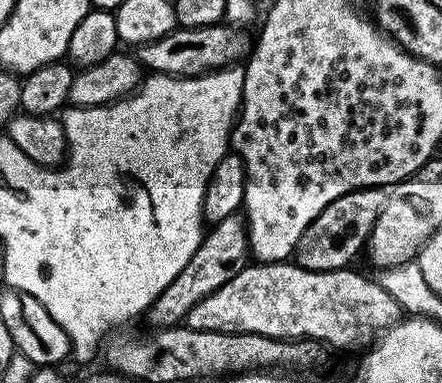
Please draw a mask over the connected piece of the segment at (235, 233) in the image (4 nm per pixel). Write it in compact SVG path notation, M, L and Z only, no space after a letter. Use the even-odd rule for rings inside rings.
M235 213L212 223L211 229L202 237L195 256L187 260L183 272L179 272L179 276L175 276L175 280L171 280L171 284L167 284L167 288L163 288L161 295L149 306L147 319L149 318L150 327L182 325L188 319L191 308L195 308L203 296L211 296L211 292L223 288L227 280L239 276L239 272L243 272L243 268L250 265L250 262L251 251L242 215Z

